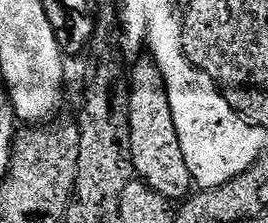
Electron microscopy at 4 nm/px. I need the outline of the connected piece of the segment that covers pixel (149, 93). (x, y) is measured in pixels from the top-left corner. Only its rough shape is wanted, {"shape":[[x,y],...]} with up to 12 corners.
{"shape":[[152,57],[127,74],[133,172],[170,200],[195,183]]}

